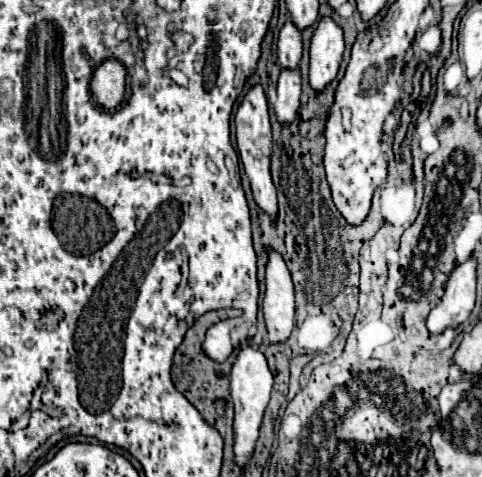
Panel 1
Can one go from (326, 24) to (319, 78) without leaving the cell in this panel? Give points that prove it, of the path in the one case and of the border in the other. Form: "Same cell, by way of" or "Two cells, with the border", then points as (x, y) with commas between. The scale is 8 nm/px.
Same cell, by way of (321, 51)

